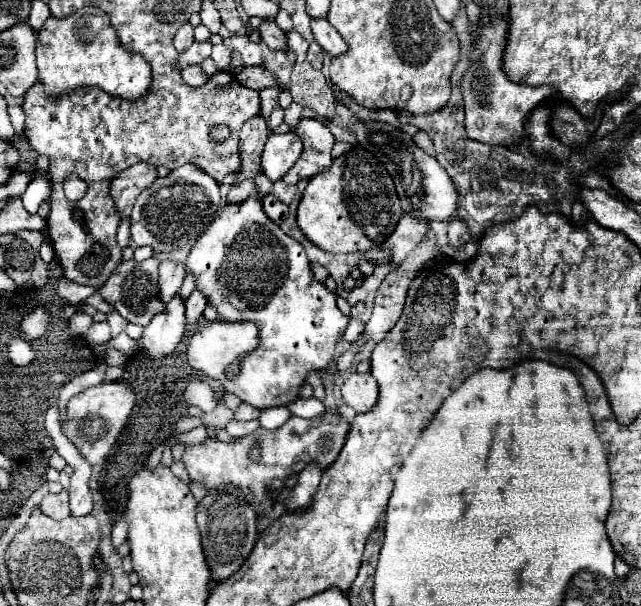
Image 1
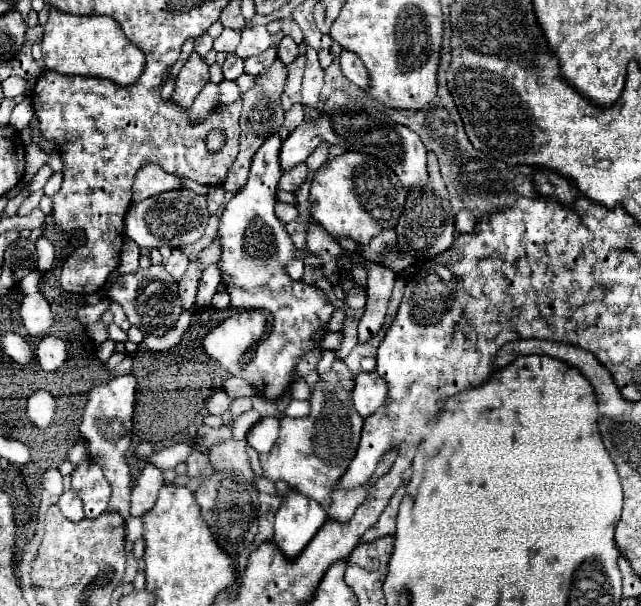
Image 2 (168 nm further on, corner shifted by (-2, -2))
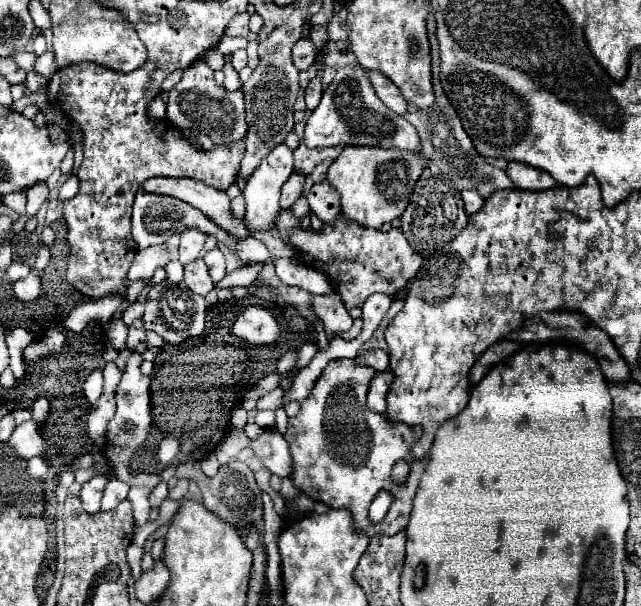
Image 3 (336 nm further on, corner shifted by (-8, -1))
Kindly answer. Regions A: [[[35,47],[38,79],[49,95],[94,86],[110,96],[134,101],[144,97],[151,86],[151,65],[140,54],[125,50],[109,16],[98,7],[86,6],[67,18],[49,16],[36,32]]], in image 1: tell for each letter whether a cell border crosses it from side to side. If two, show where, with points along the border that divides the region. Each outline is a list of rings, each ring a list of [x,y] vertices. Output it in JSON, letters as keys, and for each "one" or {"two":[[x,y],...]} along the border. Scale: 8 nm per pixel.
{"A":"one"}

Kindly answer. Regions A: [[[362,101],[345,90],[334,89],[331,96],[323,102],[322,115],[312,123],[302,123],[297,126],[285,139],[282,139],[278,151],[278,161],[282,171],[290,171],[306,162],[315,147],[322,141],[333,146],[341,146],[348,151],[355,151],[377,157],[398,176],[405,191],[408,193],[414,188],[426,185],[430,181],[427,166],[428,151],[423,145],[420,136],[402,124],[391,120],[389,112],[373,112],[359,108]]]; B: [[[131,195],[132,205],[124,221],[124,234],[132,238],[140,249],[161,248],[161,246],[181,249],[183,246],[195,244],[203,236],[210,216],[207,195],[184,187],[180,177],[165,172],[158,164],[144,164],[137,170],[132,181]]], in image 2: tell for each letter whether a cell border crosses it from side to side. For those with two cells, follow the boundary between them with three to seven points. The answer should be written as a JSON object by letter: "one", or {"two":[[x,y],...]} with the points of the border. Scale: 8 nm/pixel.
{"A":"one","B":{"two":[[183,187],[168,189],[132,204]]}}

